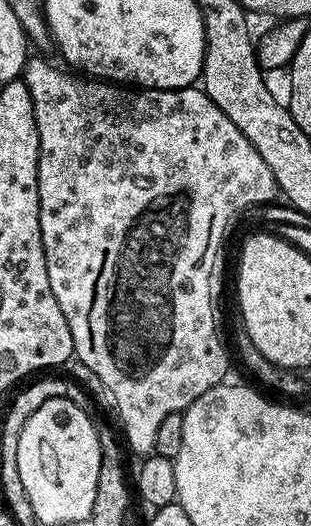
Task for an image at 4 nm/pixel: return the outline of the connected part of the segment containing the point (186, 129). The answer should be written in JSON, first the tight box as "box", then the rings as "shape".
{"box":[22,56,278,456],"shape":[[[32,56],[25,62],[22,75],[34,104],[34,124],[38,128],[38,200],[46,272],[50,276],[50,288],[62,308],[62,316],[66,316],[66,324],[70,324],[75,357],[86,364],[86,368],[90,368],[90,372],[94,372],[102,384],[106,384],[114,407],[120,413],[120,422],[124,425],[122,438],[126,446],[128,441],[134,453],[147,456],[156,449],[154,436],[158,432],[158,424],[162,424],[166,416],[187,410],[194,400],[198,400],[198,396],[225,381],[228,354],[216,339],[216,310],[212,307],[211,282],[212,273],[216,270],[216,254],[208,250],[208,242],[216,242],[223,236],[228,221],[239,210],[270,201],[272,197],[277,197],[278,189],[274,175],[266,166],[266,161],[259,156],[258,149],[250,144],[233,120],[214,104],[203,89],[195,85],[184,86],[181,90],[121,88],[108,80],[89,80],[72,72],[67,73],[55,70],[44,58]]]}

